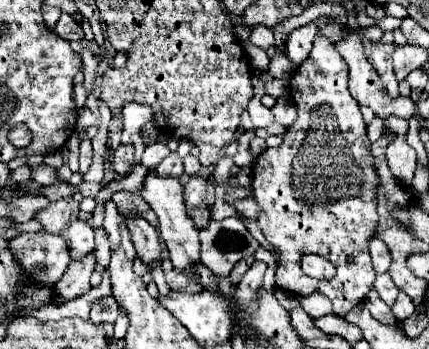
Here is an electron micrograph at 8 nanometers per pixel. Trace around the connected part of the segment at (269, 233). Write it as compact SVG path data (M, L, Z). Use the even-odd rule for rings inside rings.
M317 35L313 39L309 57L291 77L291 97L299 111L297 121L287 127L283 143L261 153L251 169L253 197L261 207L257 221L265 239L279 253L275 273L277 287L295 295L311 295L313 291L321 291L331 299L335 315L347 315L365 299L375 281L375 271L369 257L369 239L373 237L373 229L377 227L377 171L373 169L373 157L369 153L371 143L365 133L359 105L357 101L353 101L347 89L347 65L327 37ZM305 253L315 253L329 259L337 269L335 279L317 281L307 277L301 271L301 257Z

